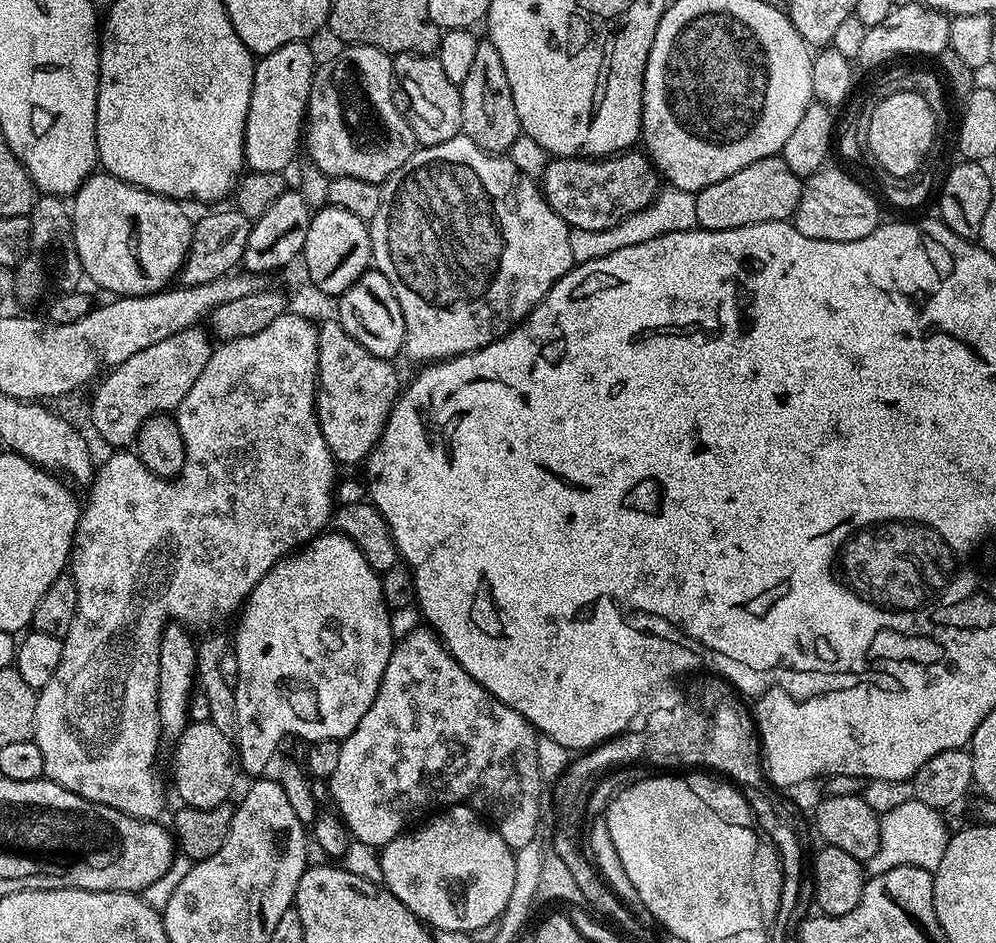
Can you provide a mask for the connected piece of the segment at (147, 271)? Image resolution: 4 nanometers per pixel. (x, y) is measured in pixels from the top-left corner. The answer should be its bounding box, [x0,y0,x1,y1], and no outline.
[70,170,194,297]

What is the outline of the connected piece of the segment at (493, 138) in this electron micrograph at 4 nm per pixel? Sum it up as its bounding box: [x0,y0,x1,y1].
[458,38,521,154]

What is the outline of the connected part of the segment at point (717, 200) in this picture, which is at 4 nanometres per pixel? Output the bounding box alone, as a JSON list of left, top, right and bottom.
[695,155,803,232]

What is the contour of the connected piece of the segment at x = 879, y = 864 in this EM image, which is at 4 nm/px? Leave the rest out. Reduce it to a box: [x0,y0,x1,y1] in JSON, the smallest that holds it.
[866,798,950,876]

